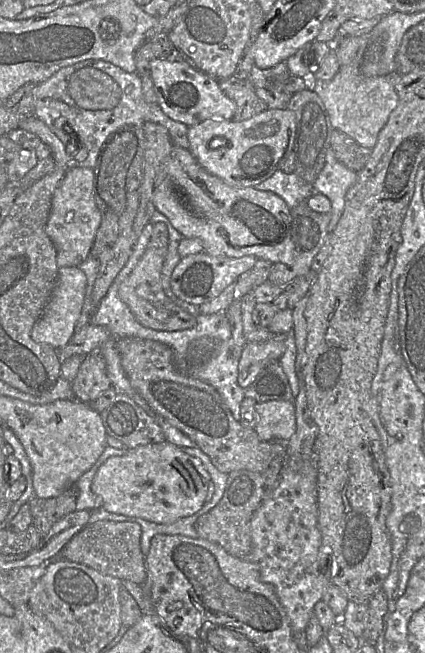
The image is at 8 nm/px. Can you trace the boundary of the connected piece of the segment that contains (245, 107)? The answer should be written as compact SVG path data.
M232 75L228 79L219 80L219 83L223 93L235 103L236 112L233 120L247 120L267 109L257 97L248 78L246 81L236 81Z

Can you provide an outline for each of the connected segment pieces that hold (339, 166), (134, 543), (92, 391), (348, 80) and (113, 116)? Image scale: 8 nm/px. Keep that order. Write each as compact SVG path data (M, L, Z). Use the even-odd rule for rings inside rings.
M328 148L325 164L312 185L315 192L325 195L330 200L330 219L340 219L345 206L346 193L357 181L357 173L338 161L334 151Z
M101 520L87 524L63 548L60 558L88 566L101 574L142 585L146 578L141 551L141 527L135 522Z
M98 351L85 356L71 385L75 399L88 404L93 404L112 386L107 375L105 360Z
M359 64L340 66L333 79L309 81L308 88L321 98L333 129L345 133L360 145L370 149L376 145L381 129L398 103L393 76L366 77L362 74Z
M84 60L84 61L75 63L73 65L67 66L67 67L63 67L60 70L58 70L56 73L54 73L46 81L40 84L37 84L35 88L33 89L33 95L34 95L34 116L36 116L39 120L45 123L51 129L51 131L55 134L55 136L63 143L64 146L67 146L67 145L71 146L71 149L75 151L72 156L74 157L75 153L79 154L79 151L82 147L87 150L87 157L83 161L73 161L72 159L69 159L68 157L68 168L81 167L81 168L90 168L94 170L97 163L97 159L108 137L125 125L143 125L146 122L154 122L157 124L160 124L161 126L167 129L170 139L174 146L178 146L184 149L189 149L189 140L188 140L189 126L181 122L177 122L170 119L167 115L163 113L158 103L149 103L145 100L143 91L142 91L141 77L136 72L135 73L125 72L121 68L113 65L112 63L106 62L104 60ZM60 117L63 117L66 119L66 123L70 127L70 133L67 132L65 128L58 129L58 127L55 125L55 120Z

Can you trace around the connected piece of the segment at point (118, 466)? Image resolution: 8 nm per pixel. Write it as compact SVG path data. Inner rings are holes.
M168 441L129 449L125 455L108 458L98 469L91 485L92 492L101 496L108 512L144 520L171 524L198 512L205 504L211 477L202 462Z

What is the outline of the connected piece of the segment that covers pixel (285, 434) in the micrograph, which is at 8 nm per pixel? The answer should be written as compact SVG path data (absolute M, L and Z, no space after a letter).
M256 402L254 430L261 441L286 443L296 431L294 402Z

